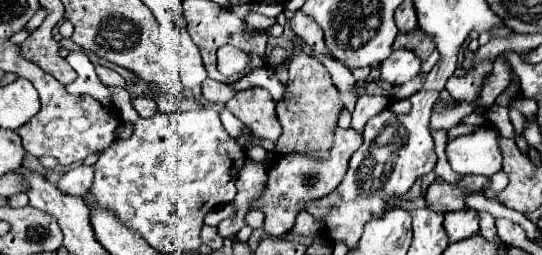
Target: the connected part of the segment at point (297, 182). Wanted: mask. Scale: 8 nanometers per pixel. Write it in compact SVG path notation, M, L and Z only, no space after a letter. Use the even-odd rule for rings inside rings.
M337 128L335 144L331 148L329 160L313 160L311 156L281 156L277 160L277 166L273 170L267 170L269 172L267 188L265 188L263 196L253 206L253 210L265 212L263 230L269 236L287 234L293 228L297 214L301 210L305 210L305 202L325 198L343 182L347 166L349 166L349 158L361 146L361 142L363 142L363 138L353 128L349 128L349 130Z

